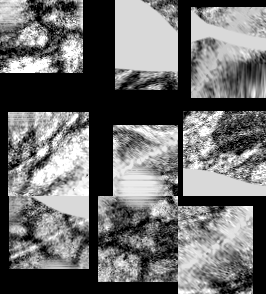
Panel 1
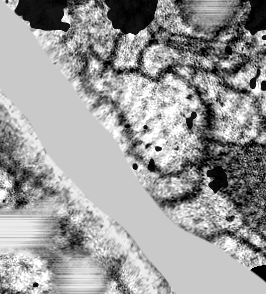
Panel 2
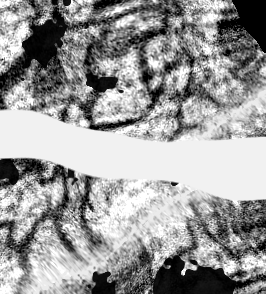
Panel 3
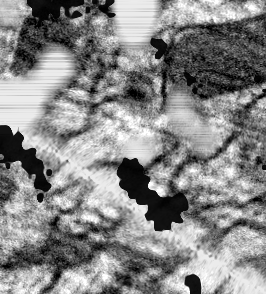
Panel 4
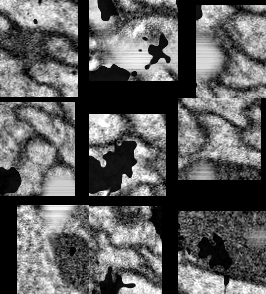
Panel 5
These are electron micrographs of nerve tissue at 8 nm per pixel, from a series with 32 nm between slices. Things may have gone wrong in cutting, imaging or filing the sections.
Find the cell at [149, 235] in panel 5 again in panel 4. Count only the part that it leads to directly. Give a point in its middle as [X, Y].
[140, 73]

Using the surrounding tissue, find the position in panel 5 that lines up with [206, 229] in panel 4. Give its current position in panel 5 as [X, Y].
[227, 61]

